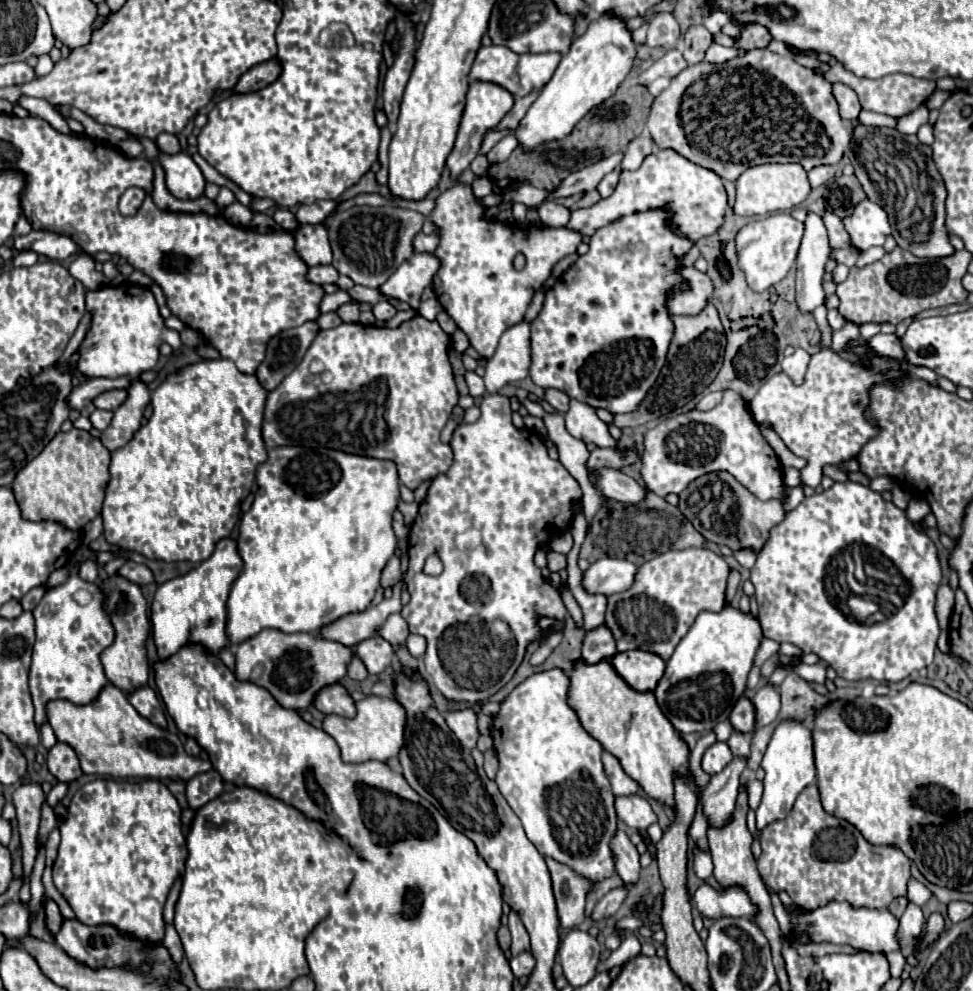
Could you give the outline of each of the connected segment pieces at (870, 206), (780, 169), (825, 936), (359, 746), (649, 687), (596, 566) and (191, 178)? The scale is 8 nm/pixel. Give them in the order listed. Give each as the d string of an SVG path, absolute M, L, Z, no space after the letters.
M870 199L860 201L848 217L842 219L844 229L850 235L852 245L858 251L866 251L874 245L884 245L886 237L890 235L892 227L888 221L888 213Z
M786 163L786 165L756 165L746 169L738 181L736 181L736 203L734 211L738 215L766 215L774 211L786 211L796 205L800 205L808 193L810 193L810 183L806 177L804 167L798 163Z
M828 903L824 907L818 907L816 911L810 911L808 915L796 915L792 917L796 931L806 933L812 937L814 943L830 941L836 945L852 945L862 951L898 951L898 941L896 941L896 931L898 931L898 919L888 911L888 909L854 909L848 903Z
M368 697L356 703L358 715L354 719L344 719L340 715L328 715L324 719L322 729L334 737L334 741L342 749L342 759L344 763L364 763L370 759L376 761L386 761L390 757L396 757L402 743L404 743L404 725L406 725L406 711L396 699L378 699L378 697Z
M624 651L612 657L618 675L636 691L654 691L664 675L664 659L650 651Z
M606 557L592 563L590 569L584 573L584 587L590 593L614 595L632 587L636 571L638 571L638 565L626 559Z
M186 153L160 155L160 163L166 173L166 185L178 199L198 199L204 195L206 179L200 167Z

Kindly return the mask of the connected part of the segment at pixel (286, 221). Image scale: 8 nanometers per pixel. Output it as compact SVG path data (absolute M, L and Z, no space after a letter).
M276 209L276 213L272 215L272 219L284 231L296 231L296 227L298 227L296 217L294 217L294 213L290 209Z

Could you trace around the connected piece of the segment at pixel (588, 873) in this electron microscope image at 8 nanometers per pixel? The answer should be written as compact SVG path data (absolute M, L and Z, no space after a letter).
M562 669L534 673L522 681L500 705L492 723L494 749L500 761L496 783L500 793L508 801L510 809L520 817L528 839L536 849L568 865L576 875L588 879L592 887L616 873L616 855L608 847L612 835L616 835L616 809L610 781L602 767L602 745L584 731L576 713L566 703L570 677Z

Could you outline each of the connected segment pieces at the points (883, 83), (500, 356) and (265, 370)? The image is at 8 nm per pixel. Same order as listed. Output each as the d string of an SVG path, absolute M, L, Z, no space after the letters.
M832 63L830 69L824 73L826 81L830 83L836 83L836 81L842 81L846 83L848 87L852 87L860 99L860 105L862 109L866 111L874 111L874 113L882 113L882 115L890 115L890 117L904 117L908 113L912 113L916 107L920 107L936 89L936 83L934 81L928 81L928 79L916 79L912 75L904 75L904 73L894 73L894 75L886 75L882 79L860 79L856 77L854 73L846 71L840 63Z
M526 321L510 327L498 343L494 357L486 365L484 383L488 393L498 393L504 385L528 377L530 367L530 325Z
M308 321L300 327L276 335L268 343L266 359L256 371L256 377L266 391L274 391L280 385L280 381L294 371L294 367L302 361L304 353L308 351L316 333L318 333L316 321Z

